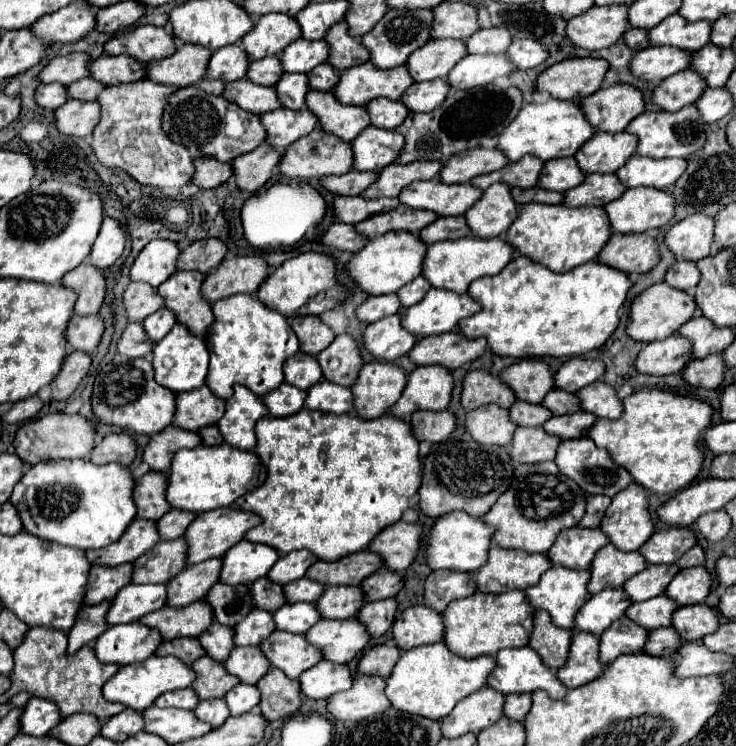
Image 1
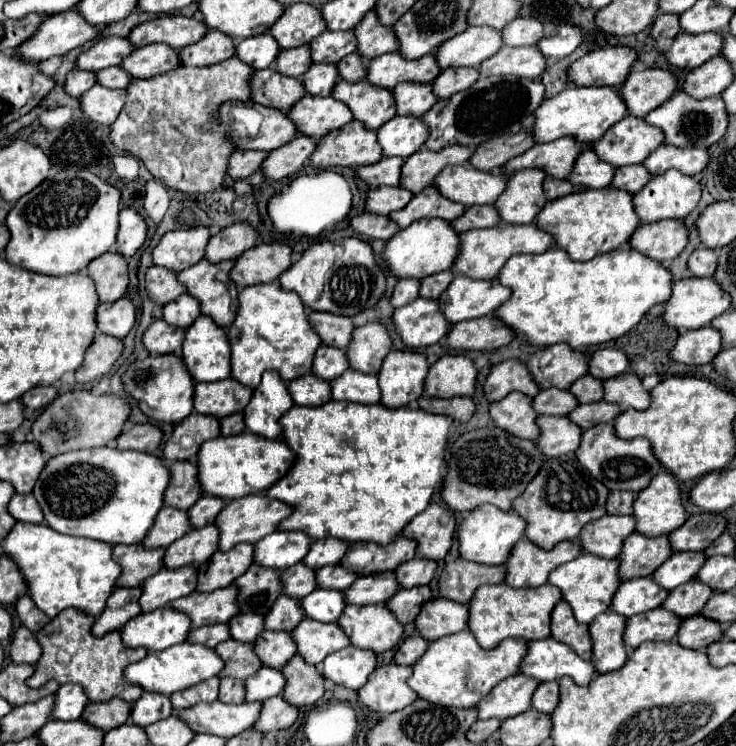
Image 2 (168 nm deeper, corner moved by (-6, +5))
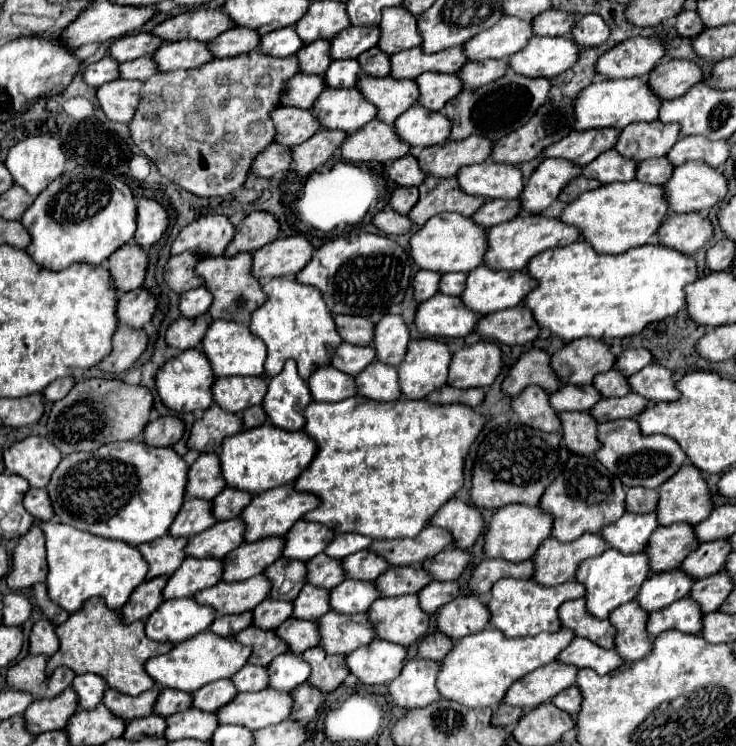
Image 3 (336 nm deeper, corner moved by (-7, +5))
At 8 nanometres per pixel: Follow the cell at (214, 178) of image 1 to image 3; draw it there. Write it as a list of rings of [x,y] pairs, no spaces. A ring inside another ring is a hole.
[[[273,144],[253,160],[253,174],[261,178],[271,178],[279,172],[287,172],[291,168],[291,156],[293,150],[289,146]]]

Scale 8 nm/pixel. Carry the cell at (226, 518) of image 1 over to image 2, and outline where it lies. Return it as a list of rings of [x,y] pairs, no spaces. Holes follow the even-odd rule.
[[[252,494],[252,498],[240,498],[236,502],[228,502],[222,508],[222,512],[216,516],[216,522],[214,522],[216,528],[220,530],[218,550],[230,550],[232,546],[236,546],[240,542],[248,542],[248,544],[258,542],[262,536],[274,532],[278,522],[284,520],[290,512],[292,512],[290,506],[286,506],[284,502],[278,502],[278,500],[270,500],[264,494]]]

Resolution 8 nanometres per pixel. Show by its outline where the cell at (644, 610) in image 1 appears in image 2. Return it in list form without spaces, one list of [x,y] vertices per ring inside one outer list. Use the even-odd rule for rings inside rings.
[[[686,582],[674,590],[668,592],[668,598],[660,604],[660,608],[664,610],[672,610],[674,614],[680,614],[682,618],[700,614],[702,606],[706,604],[706,600],[712,596],[712,590],[702,584],[702,582]]]

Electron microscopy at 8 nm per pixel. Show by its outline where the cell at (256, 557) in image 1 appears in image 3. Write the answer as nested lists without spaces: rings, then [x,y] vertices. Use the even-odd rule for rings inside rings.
[[[299,520],[297,526],[293,526],[289,530],[289,534],[285,536],[287,542],[283,548],[283,556],[307,562],[309,558],[313,558],[325,550],[325,546],[333,540],[333,534],[335,534],[335,530],[329,530],[329,528],[321,526],[319,522]]]

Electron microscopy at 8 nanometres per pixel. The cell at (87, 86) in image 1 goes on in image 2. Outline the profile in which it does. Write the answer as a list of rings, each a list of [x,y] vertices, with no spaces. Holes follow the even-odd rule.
[[[112,66],[112,68],[104,68],[100,72],[96,72],[98,84],[106,86],[106,88],[126,88],[128,82],[132,80],[130,74],[126,74],[120,66]]]

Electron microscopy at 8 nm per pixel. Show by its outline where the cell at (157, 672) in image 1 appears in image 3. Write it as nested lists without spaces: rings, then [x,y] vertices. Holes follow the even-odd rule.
[[[205,630],[201,634],[195,634],[189,640],[183,640],[171,652],[153,656],[145,664],[145,670],[163,688],[175,688],[175,690],[193,694],[209,682],[215,682],[221,678],[231,678],[233,674],[237,674],[247,664],[249,654],[251,654],[249,646],[241,646],[233,638],[223,638],[223,636],[213,634],[211,630]]]

